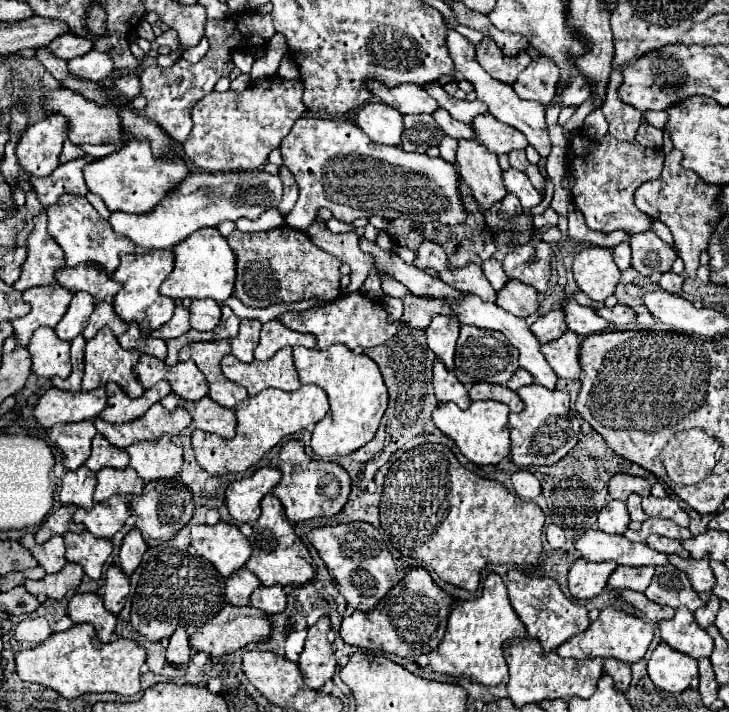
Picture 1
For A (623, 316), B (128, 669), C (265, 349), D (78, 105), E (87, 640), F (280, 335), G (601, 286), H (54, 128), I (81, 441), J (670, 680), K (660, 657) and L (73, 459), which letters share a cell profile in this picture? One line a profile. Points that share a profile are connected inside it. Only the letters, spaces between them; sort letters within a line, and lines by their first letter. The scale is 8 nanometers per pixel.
A
B E
C F
D
G
H
I L
J K

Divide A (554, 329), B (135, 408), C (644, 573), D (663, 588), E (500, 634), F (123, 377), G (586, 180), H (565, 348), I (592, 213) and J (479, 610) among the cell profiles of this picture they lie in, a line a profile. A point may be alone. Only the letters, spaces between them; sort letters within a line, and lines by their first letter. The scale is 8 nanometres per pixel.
A
B
C
D
E J
F
G I
H

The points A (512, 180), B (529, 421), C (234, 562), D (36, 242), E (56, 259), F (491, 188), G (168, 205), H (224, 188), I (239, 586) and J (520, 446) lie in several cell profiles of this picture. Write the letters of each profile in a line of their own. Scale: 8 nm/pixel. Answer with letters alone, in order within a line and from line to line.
A
B J
C
D E
F
G H
I

